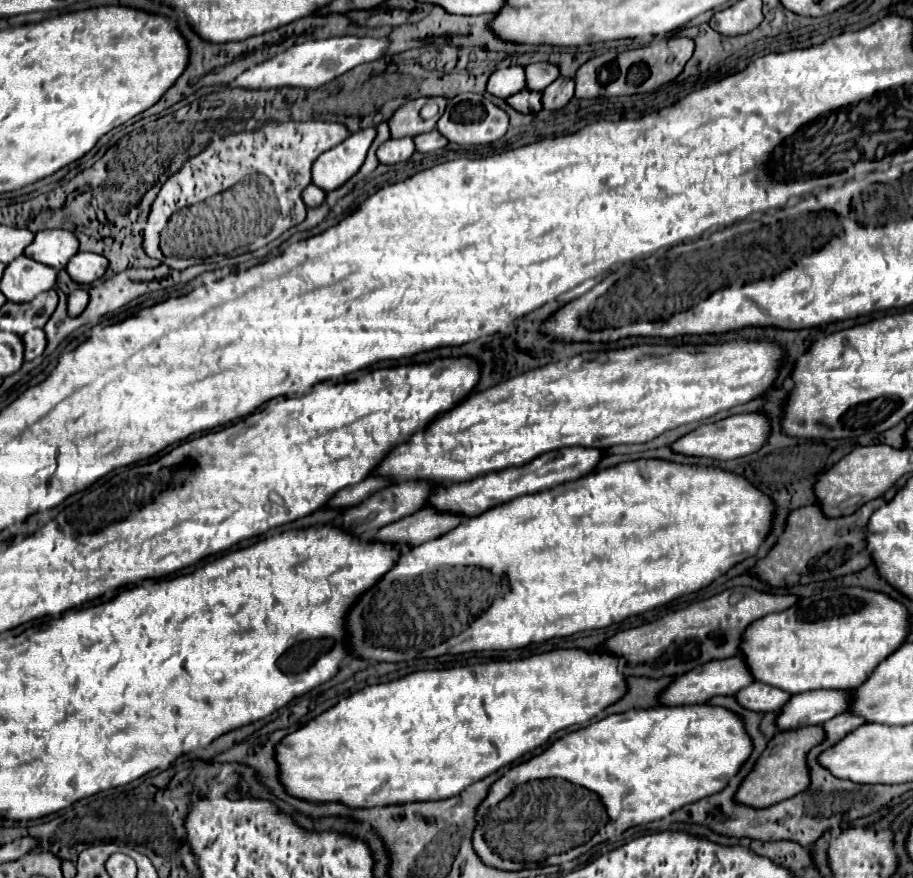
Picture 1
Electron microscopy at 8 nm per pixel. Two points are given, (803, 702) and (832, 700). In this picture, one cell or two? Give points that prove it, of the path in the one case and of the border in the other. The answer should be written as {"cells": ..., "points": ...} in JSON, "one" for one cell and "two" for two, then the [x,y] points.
{"cells":"one","points":[[818,702]]}

